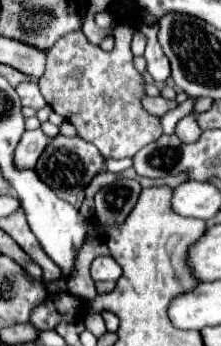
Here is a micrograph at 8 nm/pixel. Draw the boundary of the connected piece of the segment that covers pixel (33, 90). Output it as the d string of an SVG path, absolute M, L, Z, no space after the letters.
M34 80L20 82L20 84L16 86L16 92L18 92L18 96L22 98L22 104L24 104L24 106L32 106L32 108L36 108L36 110L40 110L42 106L46 106L46 102L44 102L44 98L42 98L42 94L40 94L40 90L38 90L38 84L36 84Z

